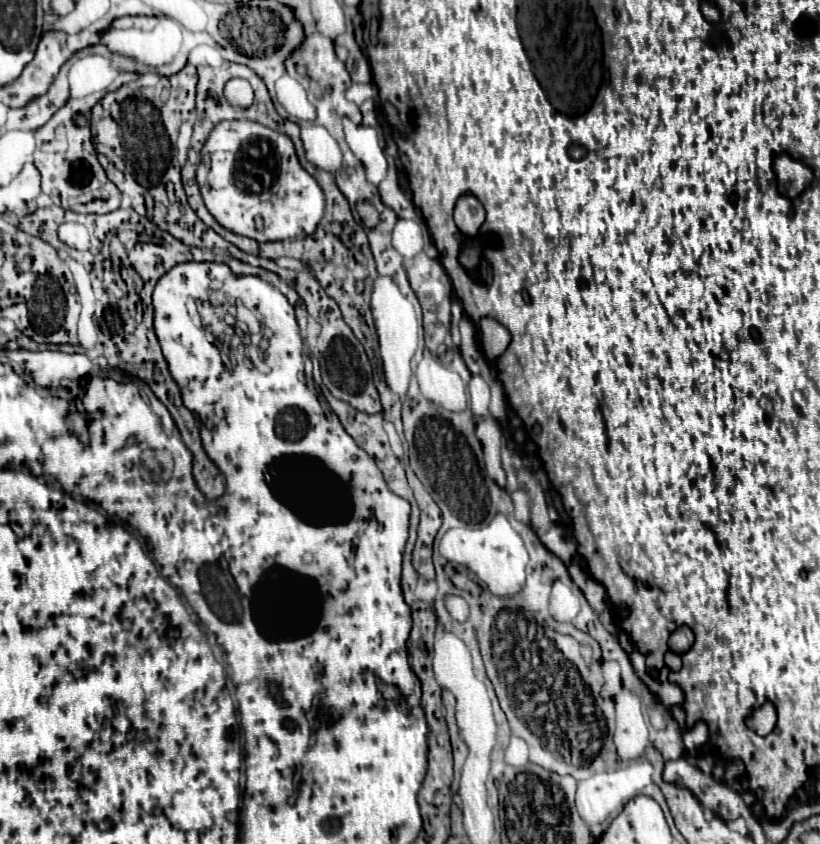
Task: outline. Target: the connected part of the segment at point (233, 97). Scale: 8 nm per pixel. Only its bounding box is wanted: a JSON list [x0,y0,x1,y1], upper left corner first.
[225,79,253,107]

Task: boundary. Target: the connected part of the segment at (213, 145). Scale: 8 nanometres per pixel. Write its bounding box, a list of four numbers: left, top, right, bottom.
[197,121,325,243]

